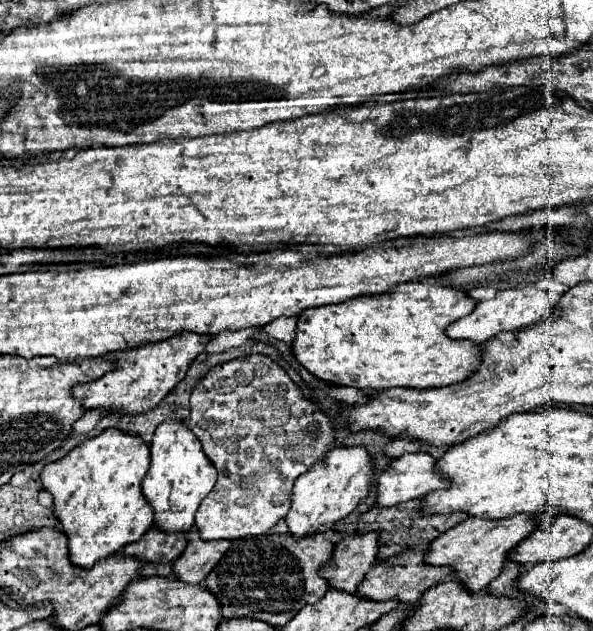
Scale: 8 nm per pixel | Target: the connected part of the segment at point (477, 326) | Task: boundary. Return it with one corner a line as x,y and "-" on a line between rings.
520,284
516,288
498,290
492,300
478,302
472,314
450,324
448,336
456,338
456,340
472,340
476,344
484,344
504,330
516,330
516,328
524,328
524,326
538,322
540,318
544,318
558,306
558,300
560,300
560,294
546,292
546,290
538,288
538,284

